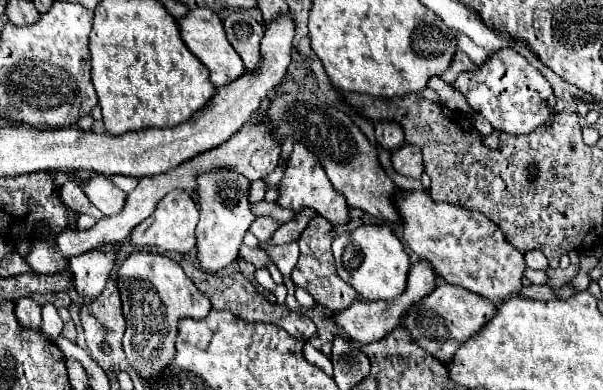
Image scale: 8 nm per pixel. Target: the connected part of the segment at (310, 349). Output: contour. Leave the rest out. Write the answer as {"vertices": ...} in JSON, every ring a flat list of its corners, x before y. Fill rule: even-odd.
{"vertices":[[306,342,306,346,304,346,304,360,320,366,322,370,326,370,326,374,332,374,332,362,320,350,316,350,310,342]]}

